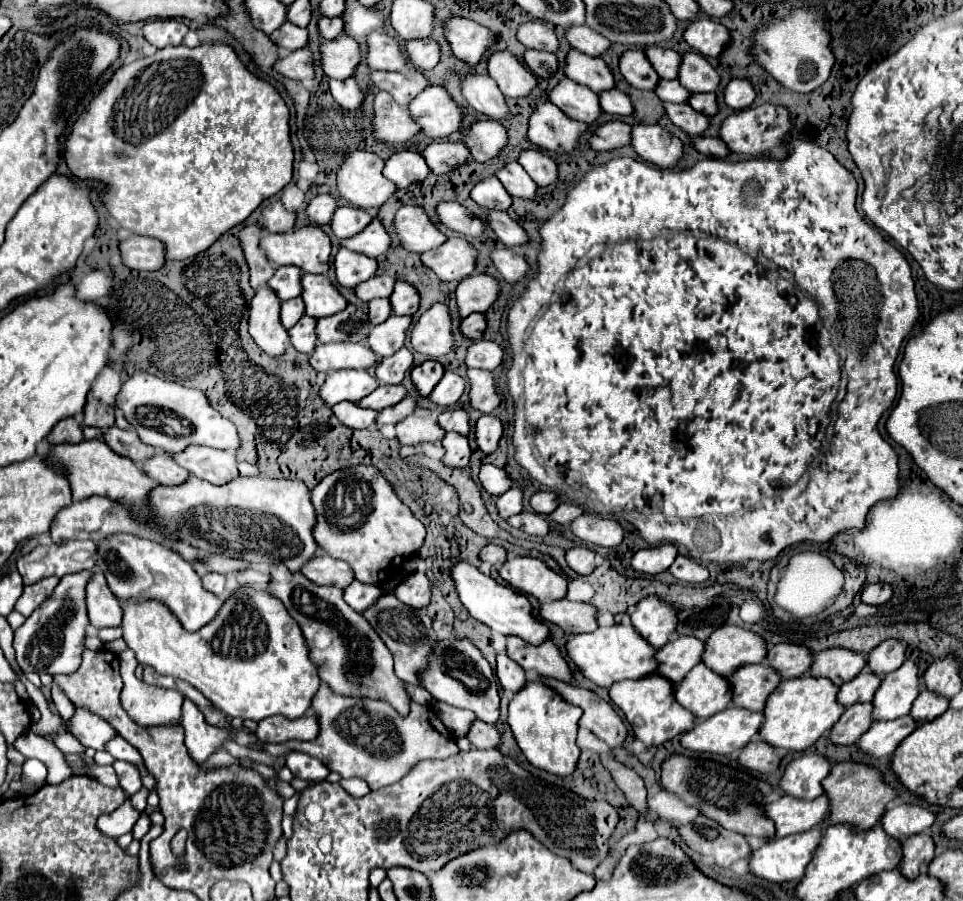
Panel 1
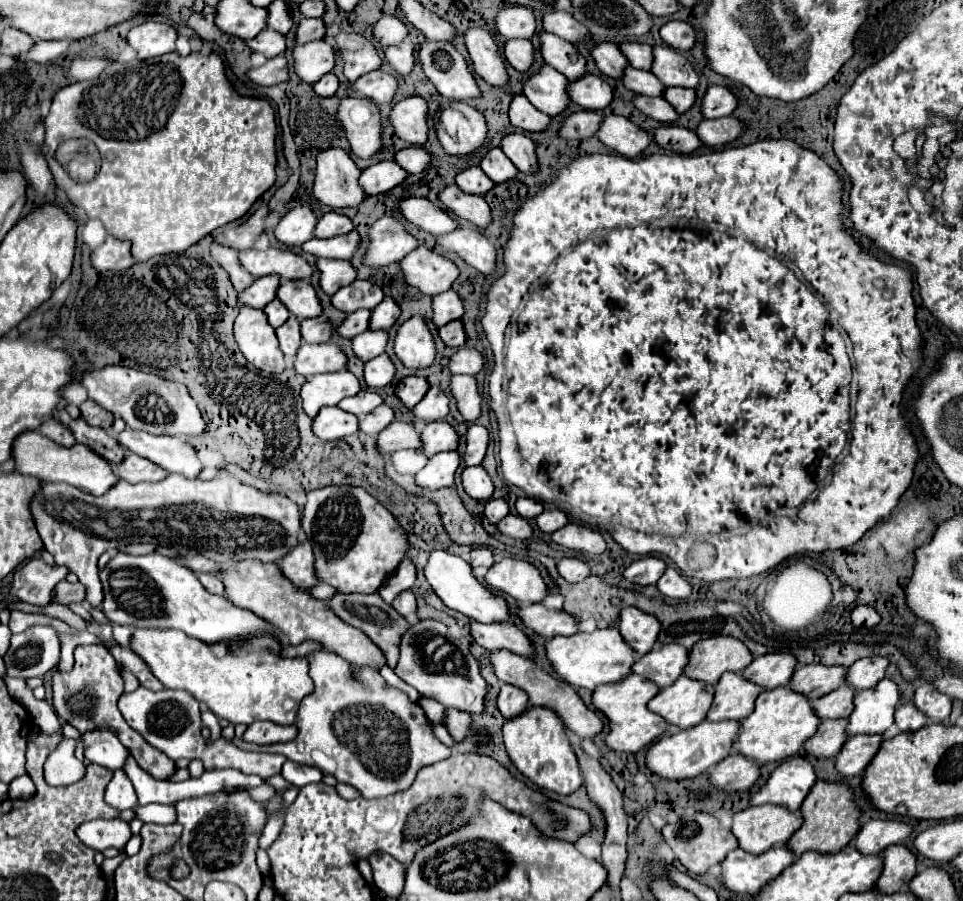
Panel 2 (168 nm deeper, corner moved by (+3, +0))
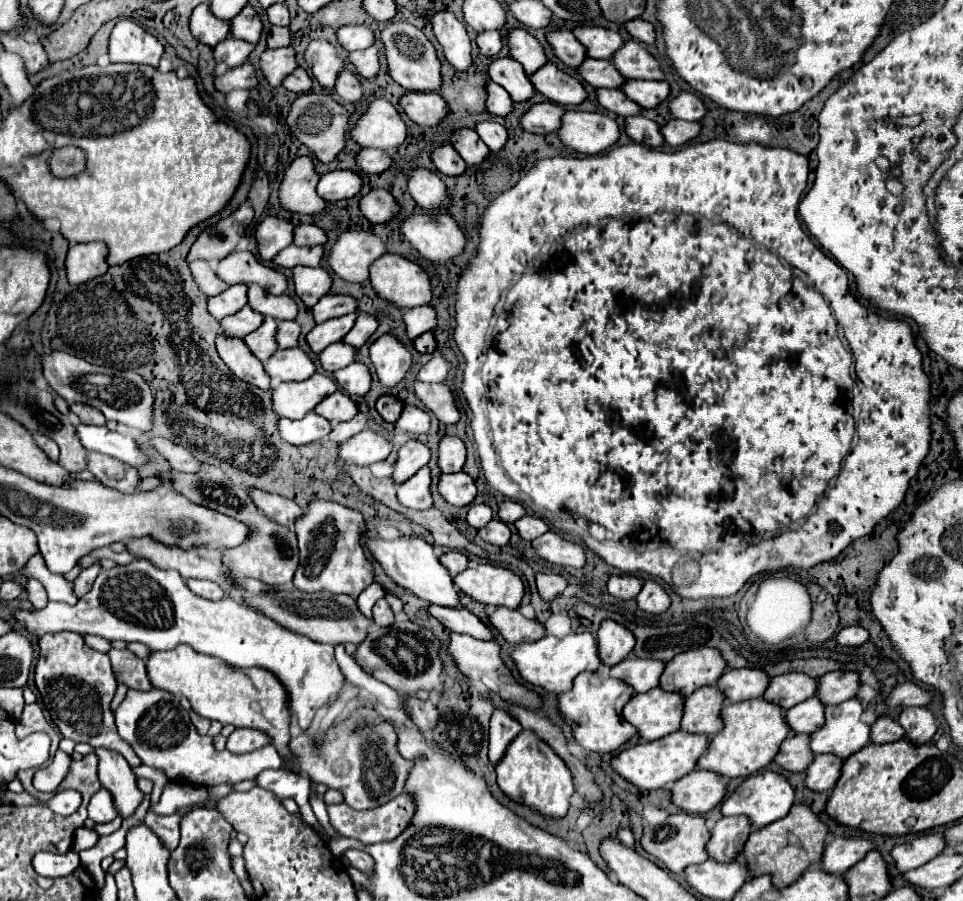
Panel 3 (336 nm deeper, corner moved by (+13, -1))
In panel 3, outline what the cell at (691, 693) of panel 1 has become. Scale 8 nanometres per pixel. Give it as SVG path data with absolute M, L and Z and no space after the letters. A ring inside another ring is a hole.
M660 687L648 693L634 695L622 709L624 721L636 727L638 737L644 741L656 741L680 729L684 697L678 693L666 693Z

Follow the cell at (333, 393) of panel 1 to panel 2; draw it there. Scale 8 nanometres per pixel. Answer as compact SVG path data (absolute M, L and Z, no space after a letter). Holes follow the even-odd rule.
M350 370L316 374L302 386L302 408L314 418L322 406L336 406L342 398L358 394L360 388L360 380Z

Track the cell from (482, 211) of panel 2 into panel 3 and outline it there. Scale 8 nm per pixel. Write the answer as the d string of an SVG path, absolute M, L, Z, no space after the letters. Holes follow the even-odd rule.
M416 167L410 171L408 191L422 209L442 207L448 199L448 191L442 179L424 167Z

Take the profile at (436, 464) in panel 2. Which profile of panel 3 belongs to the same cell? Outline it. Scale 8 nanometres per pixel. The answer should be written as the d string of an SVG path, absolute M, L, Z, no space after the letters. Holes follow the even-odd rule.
M422 467L414 477L398 487L398 501L408 509L430 509L430 467Z

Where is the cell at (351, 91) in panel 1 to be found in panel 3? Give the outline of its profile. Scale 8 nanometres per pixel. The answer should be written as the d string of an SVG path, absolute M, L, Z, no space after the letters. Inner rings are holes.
M296 67L296 71L292 71L284 81L282 81L282 87L286 87L288 91L292 93L306 93L310 91L310 85L312 85L312 79L310 75L302 69L302 67Z

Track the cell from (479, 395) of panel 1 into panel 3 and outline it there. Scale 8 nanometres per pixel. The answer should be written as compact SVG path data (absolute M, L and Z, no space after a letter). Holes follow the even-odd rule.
M416 383L414 385L414 395L422 401L424 409L432 411L440 423L452 425L458 423L460 413L456 409L454 397L450 389L444 383Z

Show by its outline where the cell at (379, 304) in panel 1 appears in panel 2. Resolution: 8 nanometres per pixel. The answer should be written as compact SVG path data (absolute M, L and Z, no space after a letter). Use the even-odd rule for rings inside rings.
M358 310L358 312L348 314L348 318L344 320L344 324L338 328L338 334L346 336L346 338L354 338L354 336L366 332L370 316L372 316L370 310Z

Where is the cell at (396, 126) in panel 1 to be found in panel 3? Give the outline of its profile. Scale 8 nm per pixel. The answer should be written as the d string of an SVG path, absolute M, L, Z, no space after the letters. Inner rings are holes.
M308 91L290 105L286 125L290 127L290 133L300 143L304 143L320 163L330 163L344 149L344 137L348 133L348 111L344 105L336 103L332 95Z

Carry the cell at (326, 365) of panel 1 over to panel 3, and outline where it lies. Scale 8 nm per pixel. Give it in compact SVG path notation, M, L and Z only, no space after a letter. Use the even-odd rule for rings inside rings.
M300 347L278 349L268 361L264 361L264 371L274 383L282 381L304 381L312 377L316 367Z

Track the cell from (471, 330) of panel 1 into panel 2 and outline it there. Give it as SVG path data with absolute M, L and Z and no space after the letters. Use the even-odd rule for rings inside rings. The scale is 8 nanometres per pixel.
M452 320L450 324L442 326L438 332L440 332L440 338L444 340L446 346L458 348L458 346L464 346L466 344L466 332L464 332L462 320Z

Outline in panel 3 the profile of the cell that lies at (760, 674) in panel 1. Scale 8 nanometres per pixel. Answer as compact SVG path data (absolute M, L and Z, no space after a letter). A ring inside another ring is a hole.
M700 687L696 693L688 695L684 701L684 715L680 729L686 733L700 733L714 737L724 727L720 719L720 709L724 697L718 687Z

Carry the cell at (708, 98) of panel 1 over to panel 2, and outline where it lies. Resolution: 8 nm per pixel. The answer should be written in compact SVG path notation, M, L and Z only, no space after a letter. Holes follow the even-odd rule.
M666 88L664 98L676 108L676 112L688 112L696 102L696 90L692 88Z

